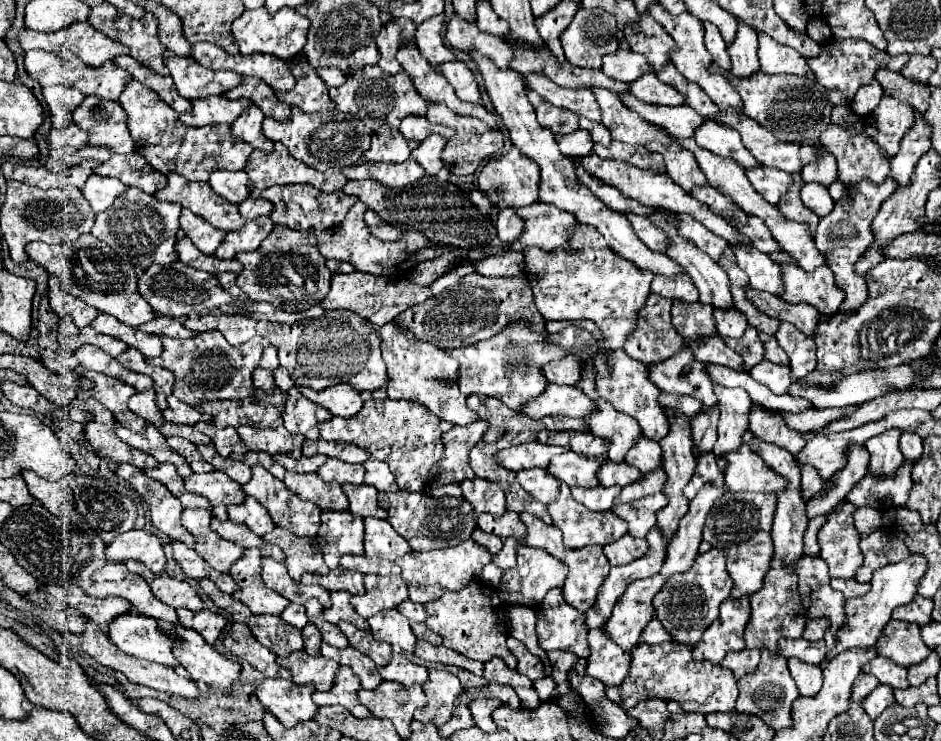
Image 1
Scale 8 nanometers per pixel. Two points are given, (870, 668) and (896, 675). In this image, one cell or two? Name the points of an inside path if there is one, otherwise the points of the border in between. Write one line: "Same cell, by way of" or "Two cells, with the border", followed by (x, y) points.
Same cell, by way of (874, 669)

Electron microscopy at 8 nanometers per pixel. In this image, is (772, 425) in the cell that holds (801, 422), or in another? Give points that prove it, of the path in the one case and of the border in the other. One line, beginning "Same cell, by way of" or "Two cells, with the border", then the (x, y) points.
Two cells, with the border (773, 412), (775, 415), (781, 416), (785, 420), (786, 426), (788, 426), (790, 430), (795, 430), (796, 432), (802, 433)

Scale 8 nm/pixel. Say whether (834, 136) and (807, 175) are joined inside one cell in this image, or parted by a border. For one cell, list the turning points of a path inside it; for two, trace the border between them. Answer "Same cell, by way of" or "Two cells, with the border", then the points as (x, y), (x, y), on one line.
Two cells, with the border (818, 144), (822, 145), (824, 148), (826, 148), (826, 150), (829, 150), (831, 155), (834, 155), (835, 163), (837, 163), (837, 179)

